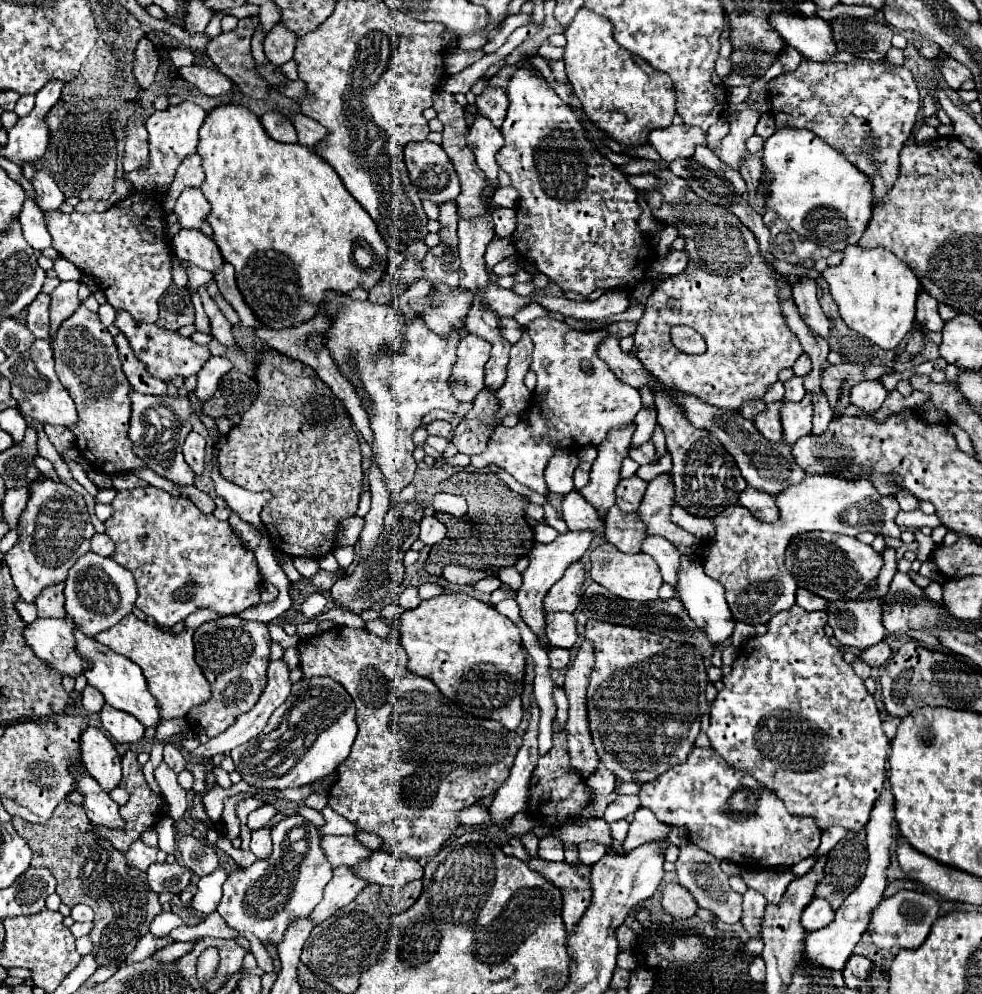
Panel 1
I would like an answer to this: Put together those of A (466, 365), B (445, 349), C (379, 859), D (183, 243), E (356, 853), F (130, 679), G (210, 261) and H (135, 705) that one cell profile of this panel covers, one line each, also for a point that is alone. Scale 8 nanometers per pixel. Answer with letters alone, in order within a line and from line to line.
A
B
C
D G
E
F H

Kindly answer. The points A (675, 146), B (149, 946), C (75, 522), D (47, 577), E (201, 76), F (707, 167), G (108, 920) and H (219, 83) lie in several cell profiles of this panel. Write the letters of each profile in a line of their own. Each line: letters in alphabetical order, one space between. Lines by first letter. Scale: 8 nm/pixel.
A
B
C D
E H
F
G

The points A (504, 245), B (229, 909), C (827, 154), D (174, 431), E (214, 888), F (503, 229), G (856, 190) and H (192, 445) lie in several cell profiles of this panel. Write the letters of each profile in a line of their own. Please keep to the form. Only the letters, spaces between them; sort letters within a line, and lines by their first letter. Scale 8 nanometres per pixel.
A
B
C G
D
E
F
H

